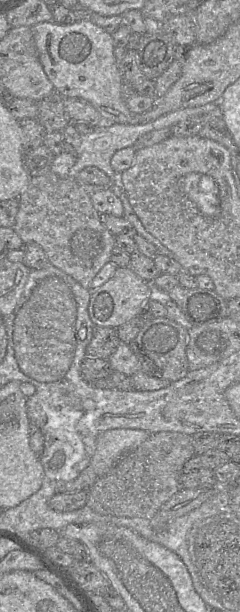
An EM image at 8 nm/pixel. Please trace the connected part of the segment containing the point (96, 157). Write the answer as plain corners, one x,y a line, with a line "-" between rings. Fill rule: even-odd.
208,103
202,106
196,106
191,108
183,108
168,114
165,114
156,120
148,122
146,124
120,124
120,123
104,123
97,126
94,132
81,136
81,145
79,148
79,155
73,167
69,170
70,178
76,179
76,175
88,166
95,166
105,172
112,179
117,179
120,173
116,173
111,166
111,159
113,155
120,149
126,147
133,147
138,138
149,131
158,130
165,127
172,127
180,121
186,120
193,116
203,116
207,114
216,103

